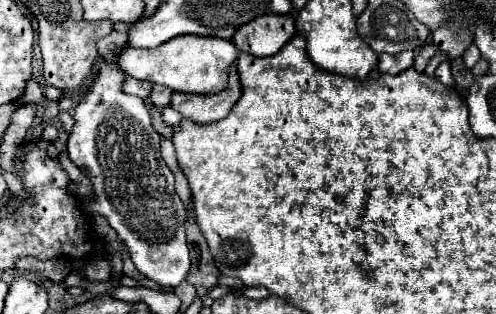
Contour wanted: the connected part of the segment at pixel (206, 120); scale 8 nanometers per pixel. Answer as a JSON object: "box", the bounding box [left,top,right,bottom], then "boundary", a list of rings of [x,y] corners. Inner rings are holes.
{"box":[172,68,240,124],"boundary":[[[236,68],[230,70],[228,86],[216,94],[174,94],[172,108],[178,110],[184,118],[190,118],[198,124],[210,124],[224,118],[234,102],[240,98],[240,78]]]}

